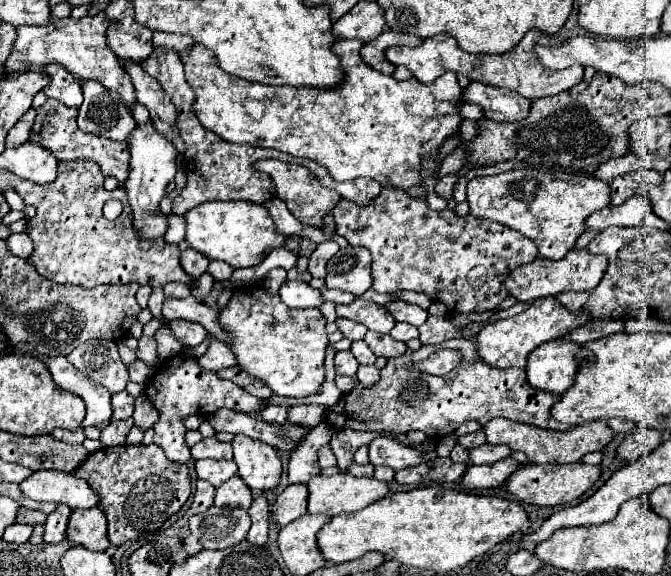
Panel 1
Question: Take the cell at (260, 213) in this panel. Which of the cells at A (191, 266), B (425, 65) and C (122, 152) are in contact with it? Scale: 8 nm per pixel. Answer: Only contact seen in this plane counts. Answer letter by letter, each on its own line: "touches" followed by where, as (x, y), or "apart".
A: touches (200, 253)
B: apart
C: apart

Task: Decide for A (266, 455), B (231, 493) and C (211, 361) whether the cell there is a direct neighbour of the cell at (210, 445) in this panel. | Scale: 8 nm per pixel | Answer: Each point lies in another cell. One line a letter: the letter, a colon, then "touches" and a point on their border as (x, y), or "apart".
A: touches (232, 451)
B: apart
C: apart

